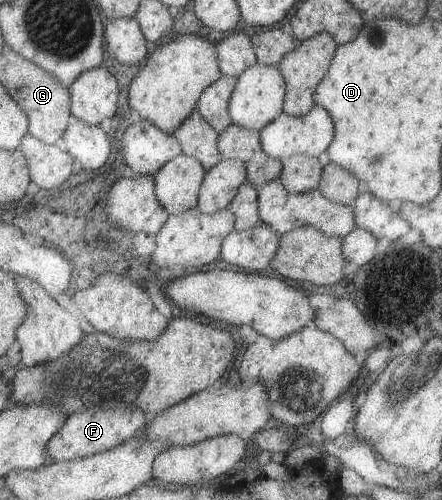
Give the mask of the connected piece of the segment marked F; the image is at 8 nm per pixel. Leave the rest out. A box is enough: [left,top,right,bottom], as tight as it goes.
[49,408,149,462]

